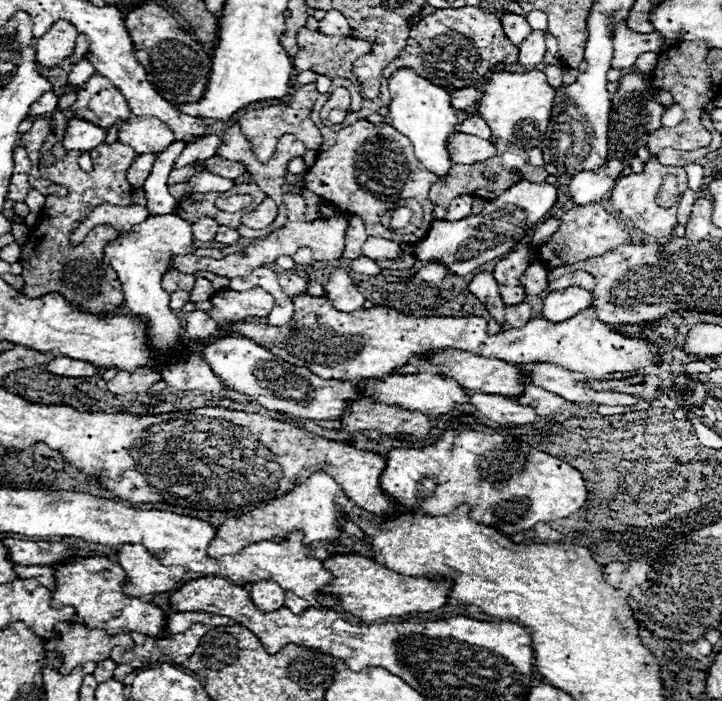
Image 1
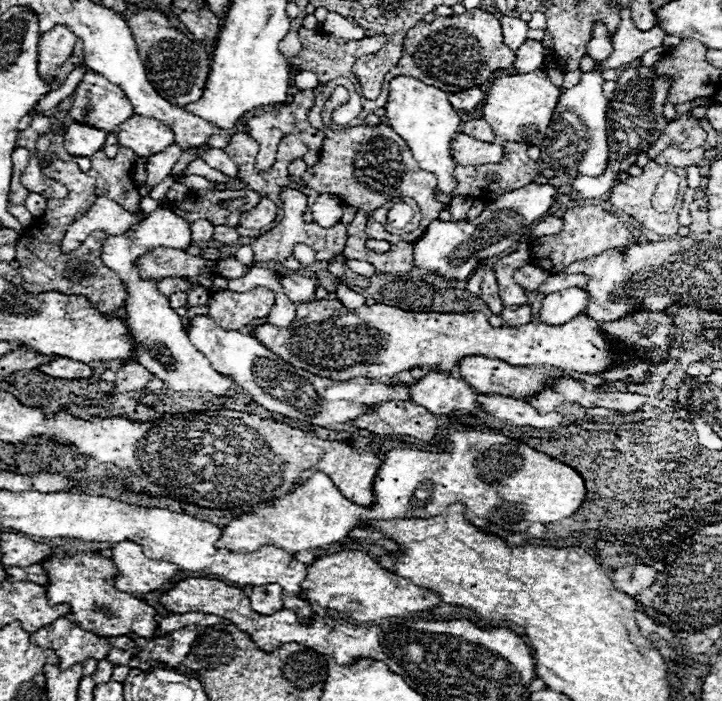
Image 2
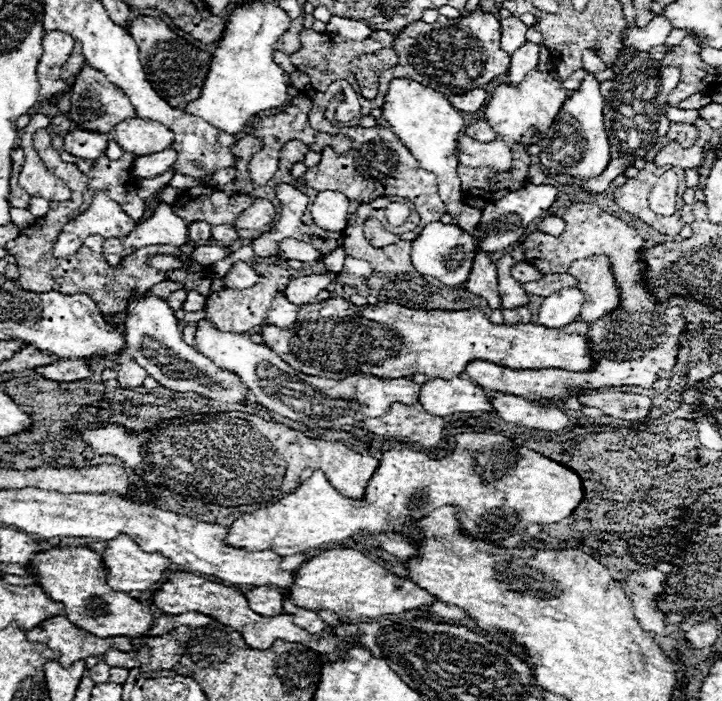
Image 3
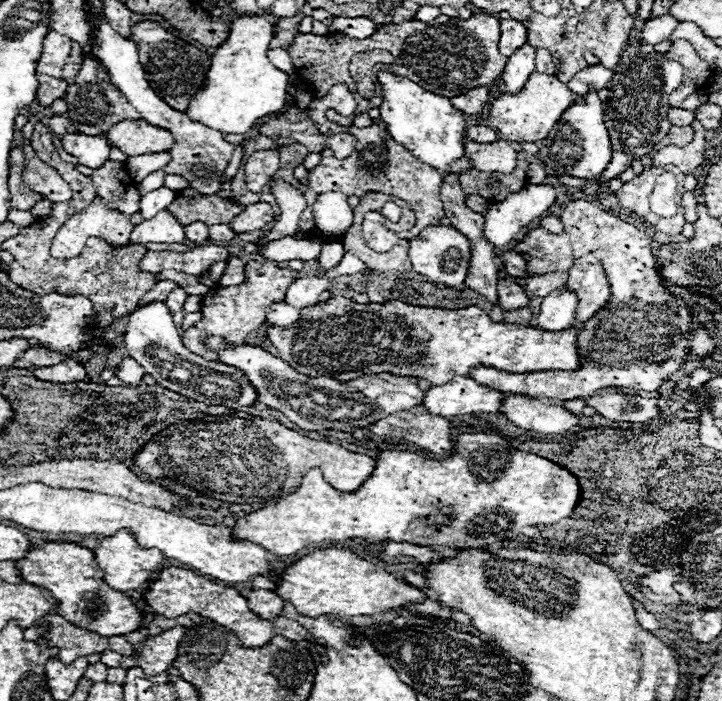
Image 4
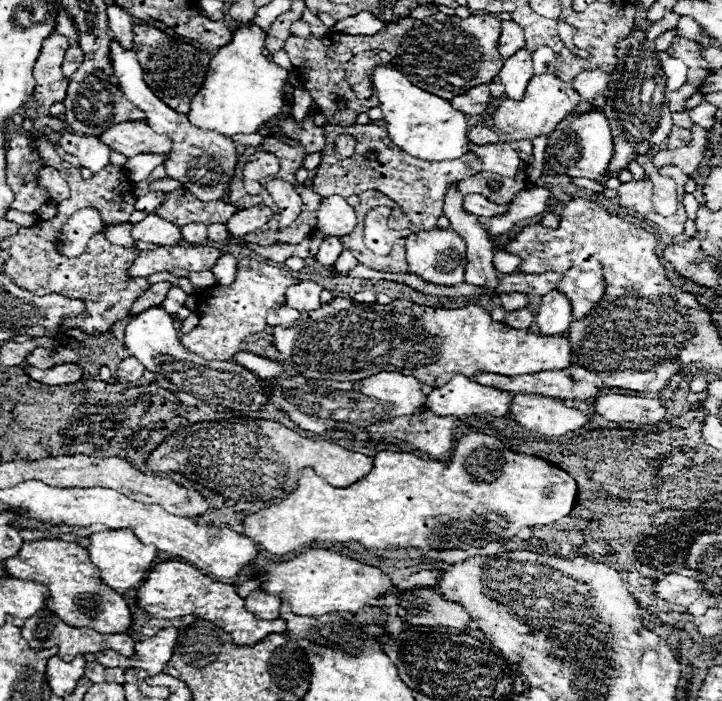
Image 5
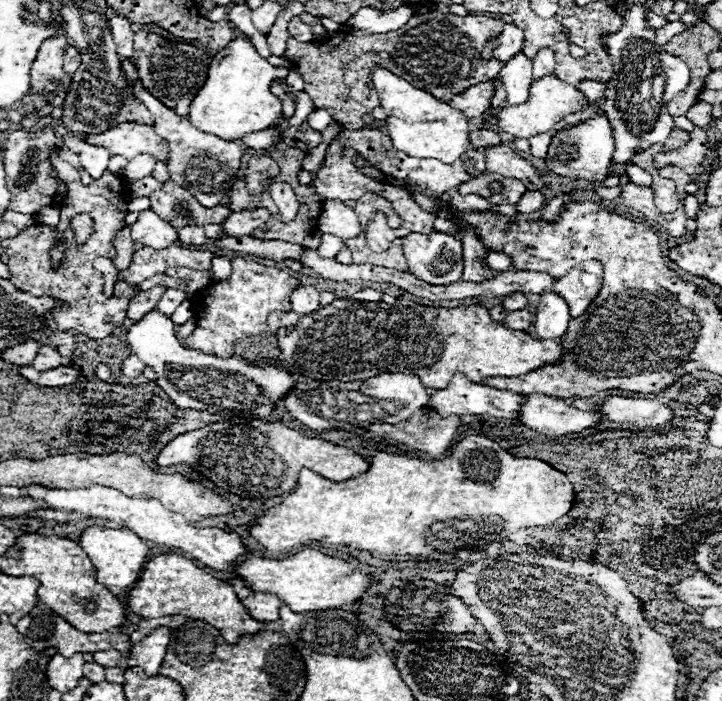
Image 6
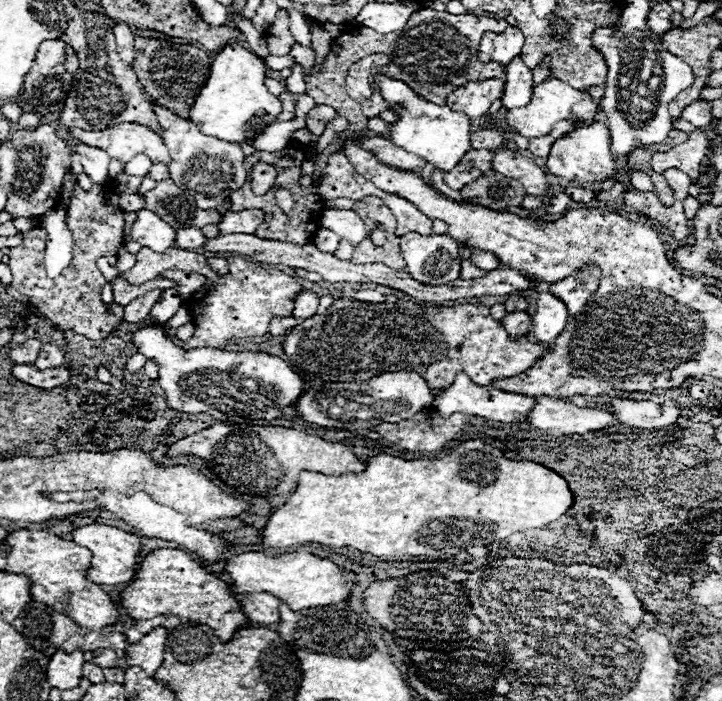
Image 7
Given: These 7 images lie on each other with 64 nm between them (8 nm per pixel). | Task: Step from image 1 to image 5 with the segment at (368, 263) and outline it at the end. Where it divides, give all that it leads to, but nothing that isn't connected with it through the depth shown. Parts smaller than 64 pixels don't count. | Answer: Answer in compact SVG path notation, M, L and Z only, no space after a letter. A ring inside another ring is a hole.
M344 250L340 256L338 256L338 262L336 262L336 268L338 270L350 270L352 266L356 266L358 260L354 258L354 254L350 250Z

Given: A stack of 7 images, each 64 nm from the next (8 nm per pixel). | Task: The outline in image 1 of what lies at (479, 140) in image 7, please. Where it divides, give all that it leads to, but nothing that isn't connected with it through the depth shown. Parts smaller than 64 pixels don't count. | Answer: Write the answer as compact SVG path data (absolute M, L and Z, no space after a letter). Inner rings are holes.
M470 116L470 118L466 118L462 124L458 124L456 130L458 130L458 132L464 132L464 134L478 136L478 138L484 138L484 140L492 140L492 130L488 128L488 124L486 124L480 116Z

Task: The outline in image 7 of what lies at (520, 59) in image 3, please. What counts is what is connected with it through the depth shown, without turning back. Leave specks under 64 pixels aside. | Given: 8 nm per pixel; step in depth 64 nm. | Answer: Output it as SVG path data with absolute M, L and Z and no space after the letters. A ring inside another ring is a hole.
M514 58L506 66L506 86L501 97L502 108L525 106L532 98L532 70L524 66L520 58Z

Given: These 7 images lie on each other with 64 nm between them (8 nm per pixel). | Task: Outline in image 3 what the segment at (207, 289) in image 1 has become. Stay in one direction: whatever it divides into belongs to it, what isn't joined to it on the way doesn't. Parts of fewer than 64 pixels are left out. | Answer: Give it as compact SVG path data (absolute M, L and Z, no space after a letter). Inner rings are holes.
M188 292L188 298L186 298L186 302L184 302L184 308L182 308L182 310L186 310L186 312L202 310L202 308L204 308L204 302L206 302L206 298L204 298L204 296L200 296L198 292Z

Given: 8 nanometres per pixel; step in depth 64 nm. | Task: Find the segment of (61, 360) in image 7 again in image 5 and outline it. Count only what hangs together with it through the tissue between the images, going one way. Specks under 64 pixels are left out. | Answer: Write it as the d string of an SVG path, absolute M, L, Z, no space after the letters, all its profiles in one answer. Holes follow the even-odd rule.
M38 346L30 356L28 356L28 366L34 366L34 368L40 368L40 370L46 370L46 368L52 368L56 366L54 358L52 358L52 352L48 348L42 348Z

